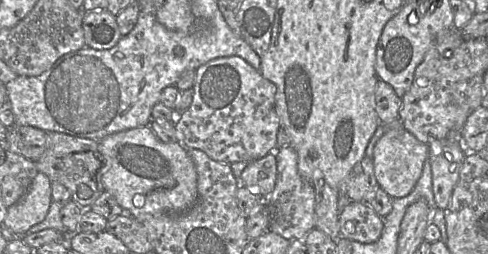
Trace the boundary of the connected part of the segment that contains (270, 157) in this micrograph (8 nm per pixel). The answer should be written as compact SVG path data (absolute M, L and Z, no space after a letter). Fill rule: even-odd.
M272 151L263 158L248 162L241 173L239 183L255 191L260 196L267 197L275 187L276 177L275 152Z

